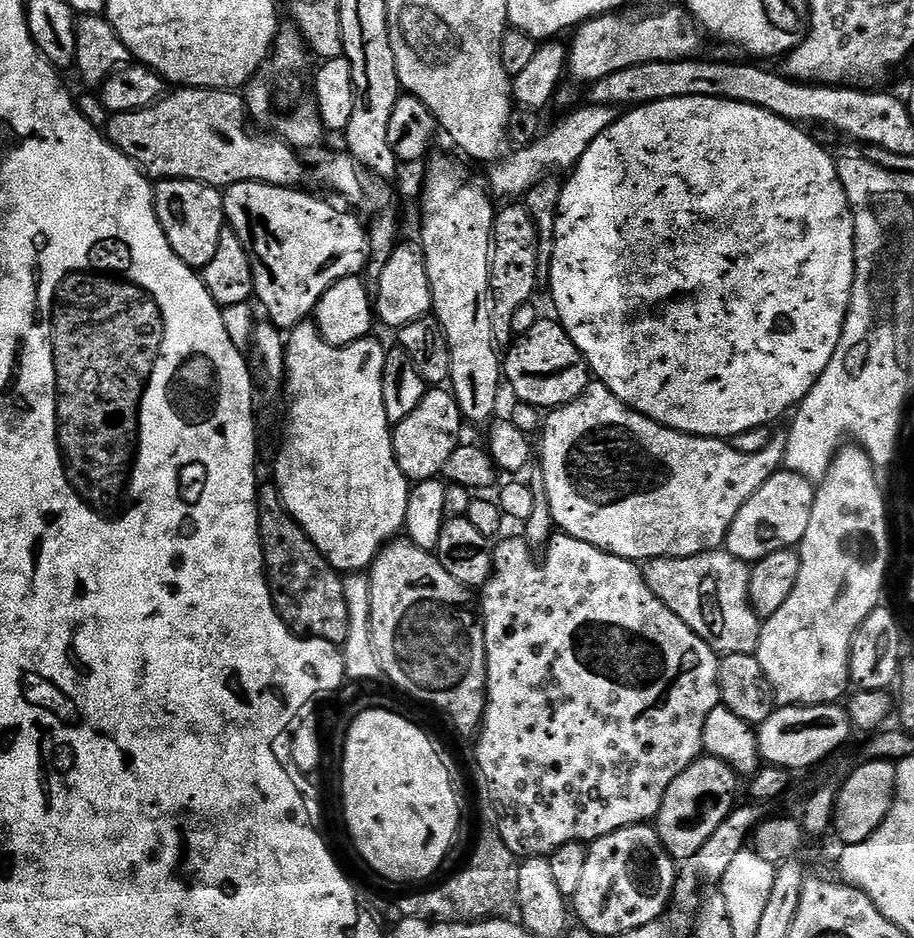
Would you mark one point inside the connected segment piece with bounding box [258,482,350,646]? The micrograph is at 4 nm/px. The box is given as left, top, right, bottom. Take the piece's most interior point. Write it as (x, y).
(308, 594)

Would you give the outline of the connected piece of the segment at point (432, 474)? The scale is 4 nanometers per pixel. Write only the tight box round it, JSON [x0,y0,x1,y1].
[392,386,465,481]

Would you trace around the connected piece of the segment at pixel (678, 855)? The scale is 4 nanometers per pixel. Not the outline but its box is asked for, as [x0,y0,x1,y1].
[654,755,737,862]

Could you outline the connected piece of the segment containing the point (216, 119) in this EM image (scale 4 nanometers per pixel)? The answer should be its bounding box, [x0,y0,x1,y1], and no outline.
[106,86,304,190]

